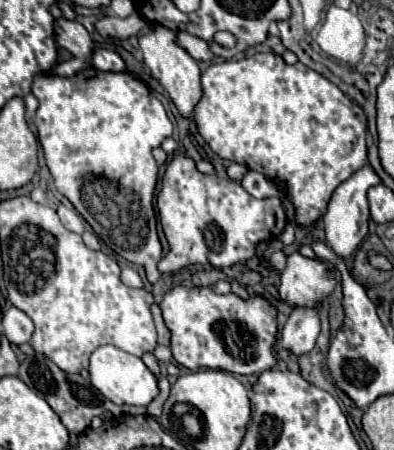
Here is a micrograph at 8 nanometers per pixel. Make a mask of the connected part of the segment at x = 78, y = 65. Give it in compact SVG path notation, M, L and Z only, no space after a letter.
M58 18L58 20L54 20L54 38L62 48L66 48L68 52L74 54L72 60L60 62L54 68L54 72L58 76L72 76L74 72L90 66L94 42L82 24L78 24L74 20Z

